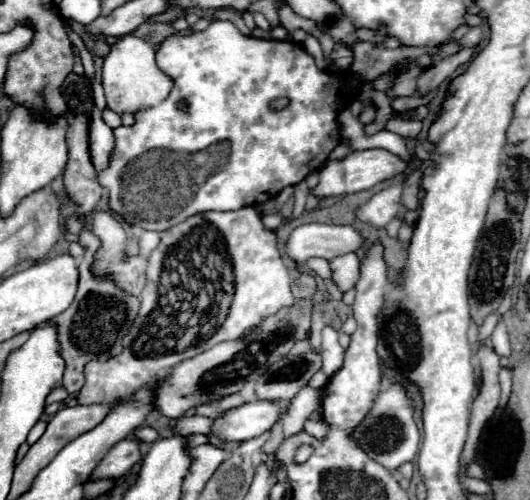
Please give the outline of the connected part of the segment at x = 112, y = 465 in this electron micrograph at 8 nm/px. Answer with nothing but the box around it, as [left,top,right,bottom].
[90,439,142,481]

